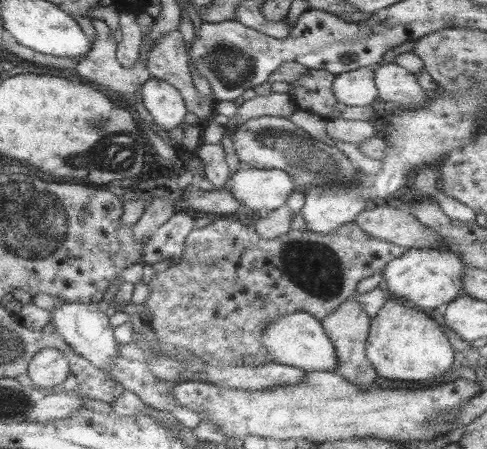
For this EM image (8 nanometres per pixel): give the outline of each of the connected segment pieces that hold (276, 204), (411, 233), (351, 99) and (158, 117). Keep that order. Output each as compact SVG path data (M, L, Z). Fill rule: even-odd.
M240 166L231 170L228 186L236 200L252 217L258 210L276 210L286 205L288 196L295 189L295 181L282 169L257 169Z
M373 203L357 215L356 223L368 235L399 250L437 249L444 240L405 208Z
M368 67L335 75L332 92L338 102L347 106L378 106L379 93L376 89L374 73Z
M152 78L143 87L144 106L161 128L170 133L186 120L187 101L175 84Z

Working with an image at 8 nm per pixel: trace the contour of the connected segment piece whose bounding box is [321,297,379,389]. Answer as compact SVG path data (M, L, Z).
M354 297L346 299L332 314L321 321L323 329L332 341L337 354L337 368L334 372L349 380L350 383L364 387L364 389L374 383L374 380L379 376L365 355L370 321L371 318L367 315L367 312L364 312L364 309Z

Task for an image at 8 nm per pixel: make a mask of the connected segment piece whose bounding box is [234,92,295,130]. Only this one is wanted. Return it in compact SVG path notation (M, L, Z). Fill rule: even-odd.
M270 92L270 95L249 94L244 103L240 106L236 115L238 121L234 128L238 128L243 122L261 116L286 117L295 109L294 101L290 94L276 94Z

